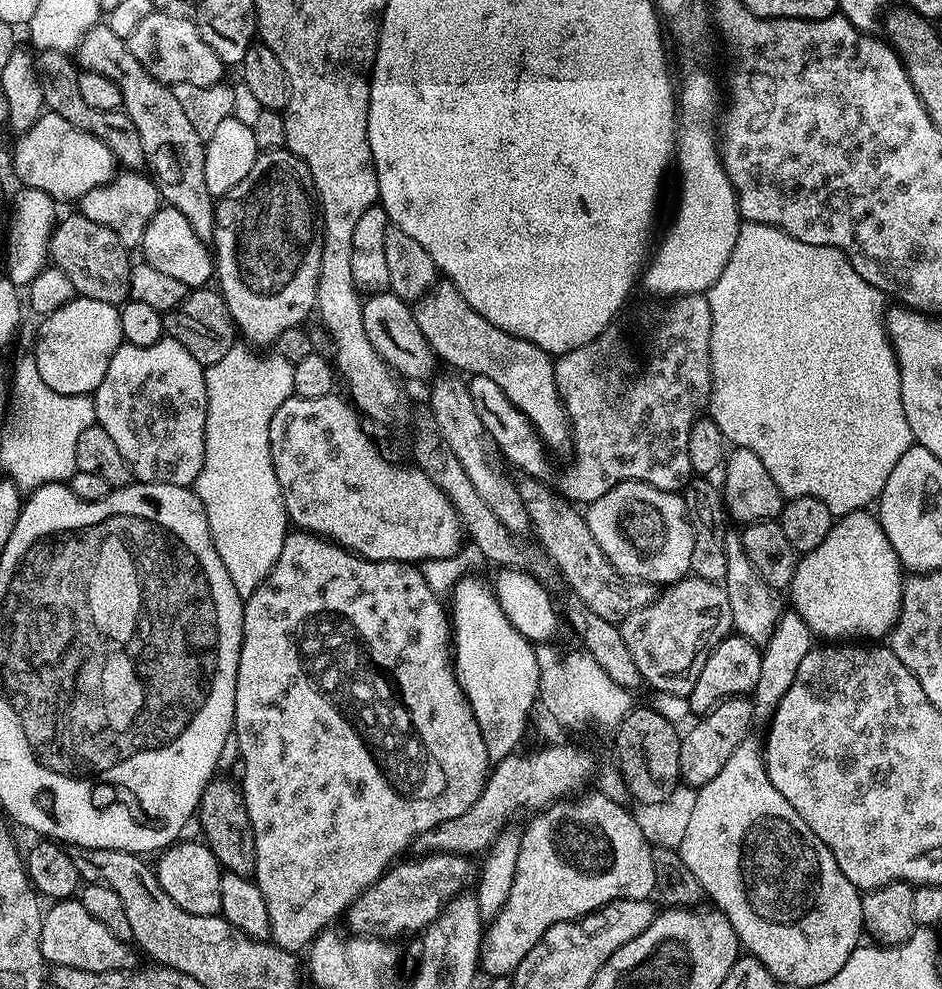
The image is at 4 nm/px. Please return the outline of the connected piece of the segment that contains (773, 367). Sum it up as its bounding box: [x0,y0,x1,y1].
[706,222,914,514]

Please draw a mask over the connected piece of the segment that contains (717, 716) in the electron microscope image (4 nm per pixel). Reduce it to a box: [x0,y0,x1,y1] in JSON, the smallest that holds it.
[680,699,754,790]

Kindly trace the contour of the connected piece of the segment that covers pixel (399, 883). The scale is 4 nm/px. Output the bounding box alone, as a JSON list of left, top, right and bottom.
[346,852,469,938]

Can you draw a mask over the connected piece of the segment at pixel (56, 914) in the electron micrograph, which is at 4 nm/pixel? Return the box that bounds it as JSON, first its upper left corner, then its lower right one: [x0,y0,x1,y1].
[40,899,137,972]

